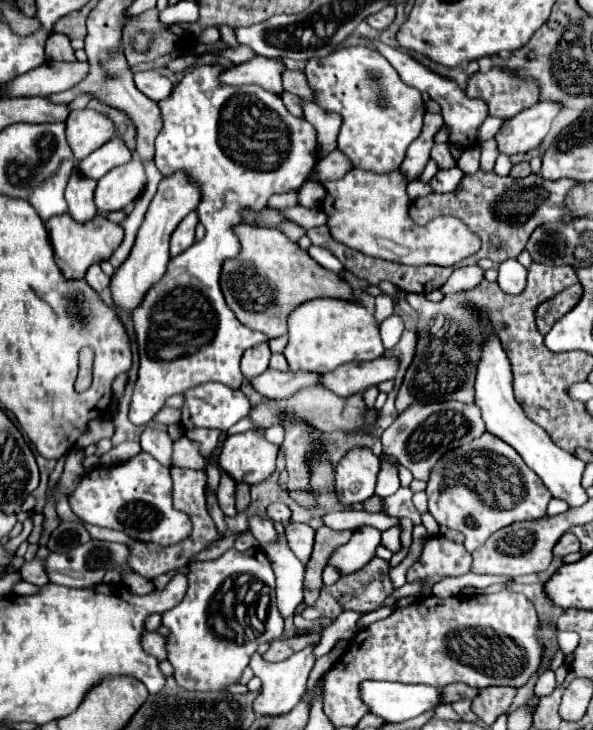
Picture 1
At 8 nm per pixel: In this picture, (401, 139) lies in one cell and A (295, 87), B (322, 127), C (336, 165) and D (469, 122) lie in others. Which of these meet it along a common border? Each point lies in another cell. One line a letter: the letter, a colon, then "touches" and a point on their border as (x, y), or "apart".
A: touches (308, 84)
B: touches (334, 113)
C: touches (345, 156)
D: touches (396, 71)

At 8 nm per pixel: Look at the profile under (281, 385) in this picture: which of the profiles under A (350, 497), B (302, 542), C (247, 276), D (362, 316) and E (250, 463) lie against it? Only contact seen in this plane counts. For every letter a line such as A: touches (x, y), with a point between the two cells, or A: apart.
A: apart
B: apart
C: apart
D: touches (305, 370)
E: apart

